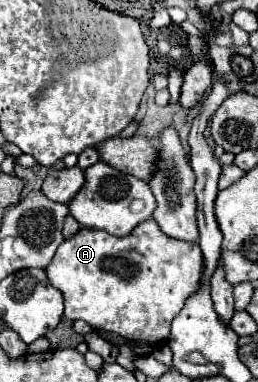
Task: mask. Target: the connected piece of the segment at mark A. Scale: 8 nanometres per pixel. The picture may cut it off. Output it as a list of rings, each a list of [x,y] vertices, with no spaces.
[[[156,220],[142,222],[134,234],[128,236],[112,236],[104,230],[82,228],[72,238],[64,240],[52,262],[46,268],[46,274],[54,286],[64,294],[64,316],[70,320],[84,320],[94,330],[114,332],[126,340],[148,342],[156,346],[158,342],[166,342],[170,336],[170,324],[184,308],[184,302],[198,292],[200,276],[204,274],[204,256],[198,244],[182,242],[162,234]]]

